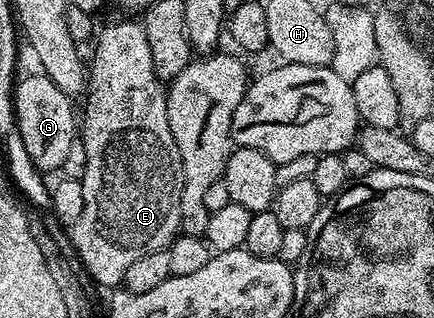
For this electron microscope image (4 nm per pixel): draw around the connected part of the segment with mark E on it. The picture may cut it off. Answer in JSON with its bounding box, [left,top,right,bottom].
[68,19,184,285]

